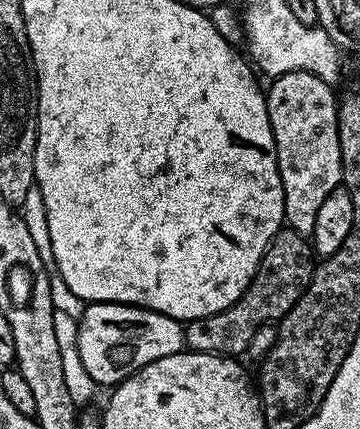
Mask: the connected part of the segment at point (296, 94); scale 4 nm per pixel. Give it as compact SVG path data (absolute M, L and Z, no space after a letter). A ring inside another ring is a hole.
M286 72L283 76L274 77L270 84L271 89L268 87L265 95L269 110L269 126L273 130L277 166L283 187L283 218L286 227L310 238L313 234L313 225L317 222L317 210L321 210L325 198L329 198L329 194L333 194L333 190L343 183L341 142L337 134L339 121L337 92L332 85L308 72Z

